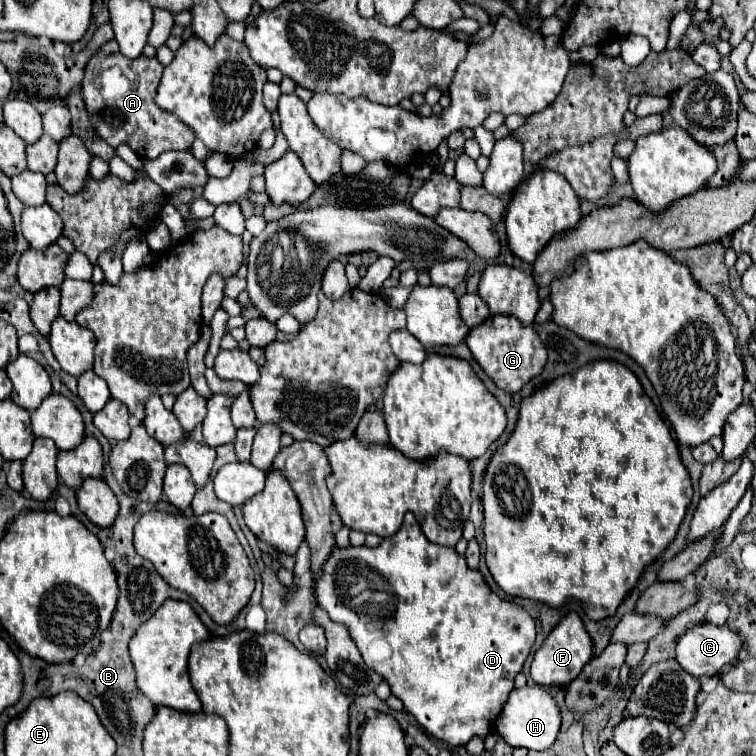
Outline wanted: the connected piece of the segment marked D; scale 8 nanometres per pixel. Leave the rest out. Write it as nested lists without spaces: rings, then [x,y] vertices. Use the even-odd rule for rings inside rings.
[[[411,512],[405,514],[401,528],[377,548],[335,546],[321,576],[315,578],[313,592],[329,618],[351,630],[365,664],[385,678],[419,726],[449,746],[467,744],[473,736],[485,738],[495,728],[513,680],[535,642],[533,618],[521,606],[493,596],[481,572],[469,570],[455,548],[429,542]]]

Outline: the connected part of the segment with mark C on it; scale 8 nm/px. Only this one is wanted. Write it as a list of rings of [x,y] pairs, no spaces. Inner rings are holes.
[[[703,622],[703,624],[697,624],[697,626],[689,628],[683,636],[679,636],[675,660],[693,678],[715,676],[715,674],[721,674],[727,664],[731,664],[731,662],[735,662],[739,658],[741,648],[743,648],[743,642],[733,630],[729,630],[727,626],[713,626],[709,622]]]

